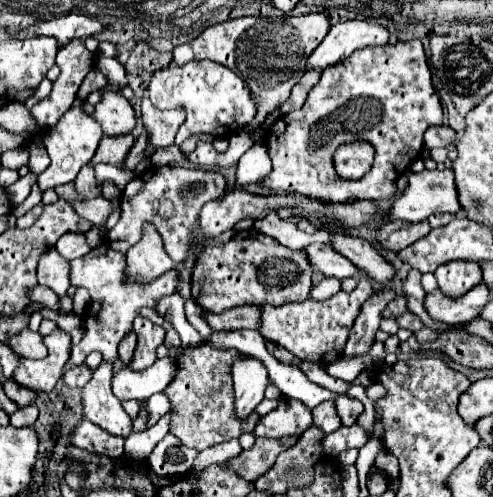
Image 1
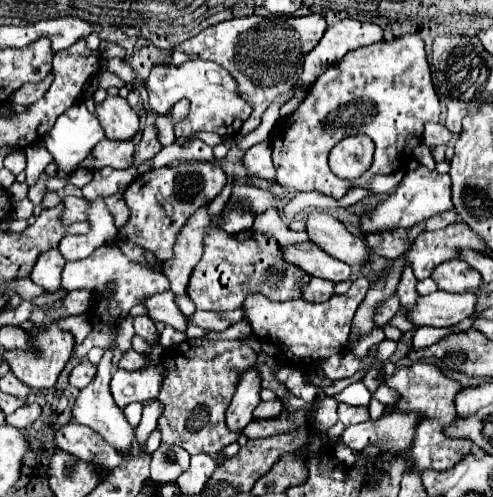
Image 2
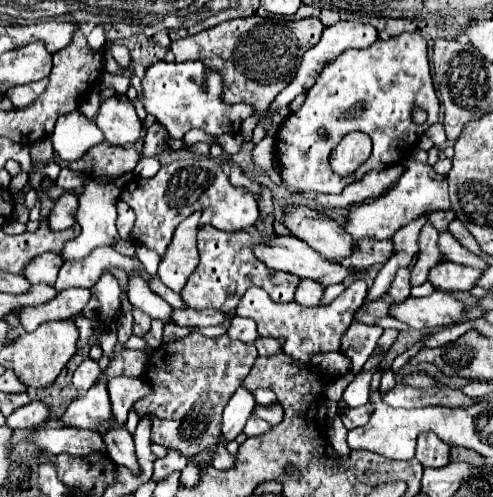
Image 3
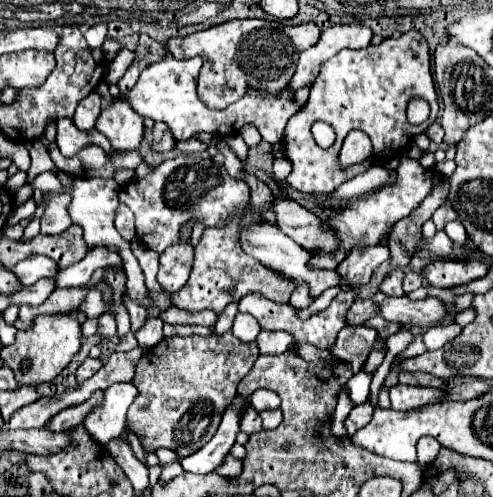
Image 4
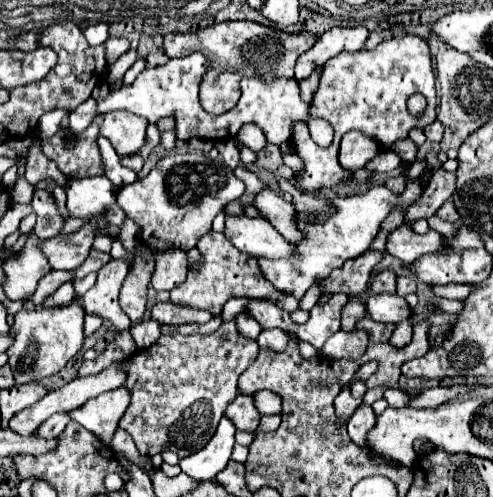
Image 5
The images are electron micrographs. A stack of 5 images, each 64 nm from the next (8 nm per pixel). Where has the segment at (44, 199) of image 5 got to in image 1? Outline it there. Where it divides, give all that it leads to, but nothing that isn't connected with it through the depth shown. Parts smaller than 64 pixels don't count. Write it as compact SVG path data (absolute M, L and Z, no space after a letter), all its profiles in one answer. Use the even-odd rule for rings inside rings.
M90 198L90 200L74 200L70 202L74 212L84 218L84 220L90 220L92 224L102 224L110 212L112 212L112 204L106 200L106 198Z

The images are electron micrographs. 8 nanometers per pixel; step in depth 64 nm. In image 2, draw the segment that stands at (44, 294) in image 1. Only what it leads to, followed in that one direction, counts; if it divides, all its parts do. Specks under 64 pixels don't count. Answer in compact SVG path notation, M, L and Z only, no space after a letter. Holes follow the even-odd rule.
M30 278L28 280L12 280L12 284L6 284L4 288L12 288L12 292L16 292L22 300L32 300L34 296L40 296L46 292L44 288L36 286Z

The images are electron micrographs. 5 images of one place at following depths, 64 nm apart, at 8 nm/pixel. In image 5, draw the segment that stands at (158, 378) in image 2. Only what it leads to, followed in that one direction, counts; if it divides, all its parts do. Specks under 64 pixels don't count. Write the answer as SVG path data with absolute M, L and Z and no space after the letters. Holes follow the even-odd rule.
M120 386L116 390L104 392L96 398L90 398L84 406L70 412L70 418L96 434L104 444L110 444L114 430L118 428L118 420L124 414L124 408L130 402L130 392Z

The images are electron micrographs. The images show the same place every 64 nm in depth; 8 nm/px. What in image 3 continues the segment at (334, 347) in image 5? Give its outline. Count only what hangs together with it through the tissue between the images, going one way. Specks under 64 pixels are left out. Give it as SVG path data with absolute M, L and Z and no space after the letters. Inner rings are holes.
M352 322L348 326L348 332L344 332L342 342L340 342L340 352L350 358L352 374L358 374L362 370L362 366L374 352L376 342L382 336L382 332L384 330L380 326L364 326L358 322Z

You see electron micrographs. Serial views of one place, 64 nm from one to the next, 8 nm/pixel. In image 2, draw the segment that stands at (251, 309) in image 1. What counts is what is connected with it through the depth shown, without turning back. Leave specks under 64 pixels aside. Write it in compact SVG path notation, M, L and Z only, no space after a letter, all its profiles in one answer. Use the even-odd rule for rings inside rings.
M196 310L192 316L186 316L188 324L196 324L200 328L206 330L214 330L214 332L222 332L228 326L236 324L244 320L244 312L242 310L232 310L232 312L208 312L208 310Z

